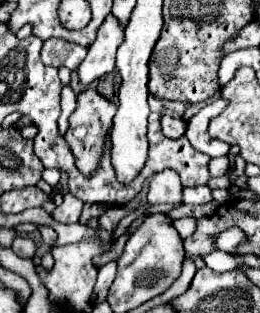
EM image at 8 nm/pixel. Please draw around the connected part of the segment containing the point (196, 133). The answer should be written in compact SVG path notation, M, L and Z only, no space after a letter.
M219 97L215 103L211 105L205 105L199 113L195 113L189 123L187 123L187 139L191 141L193 147L197 147L201 153L207 153L209 157L221 157L221 155L227 155L229 151L229 145L223 143L223 141L217 141L209 135L207 127L209 127L209 121L213 117L217 117L219 113L223 113L223 109L227 107L227 99Z

